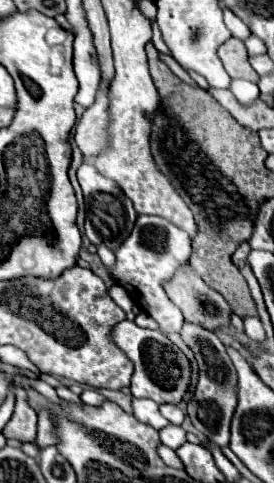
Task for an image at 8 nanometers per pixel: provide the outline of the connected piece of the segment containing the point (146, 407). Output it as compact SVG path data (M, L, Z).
M133 398L133 414L139 422L151 424L155 430L161 430L165 424L169 424L169 420L161 416L157 402L149 398Z

